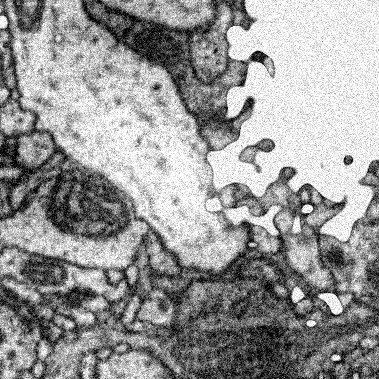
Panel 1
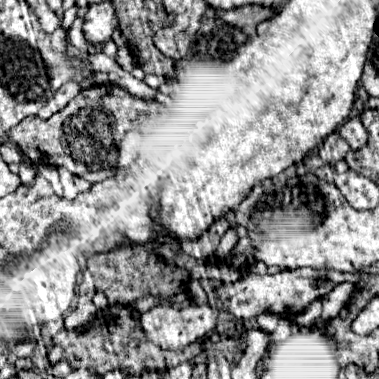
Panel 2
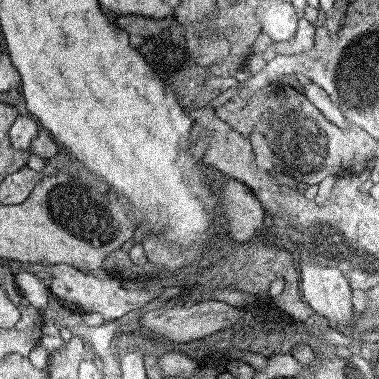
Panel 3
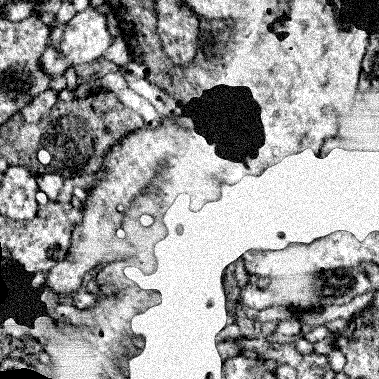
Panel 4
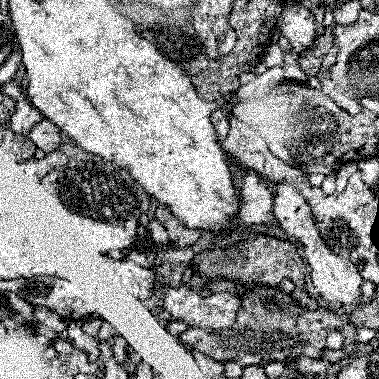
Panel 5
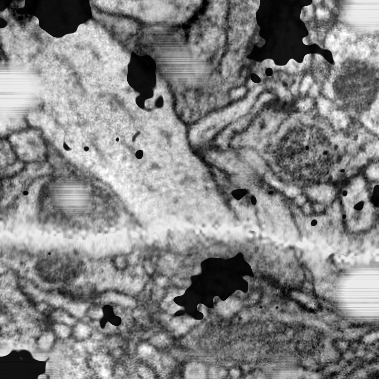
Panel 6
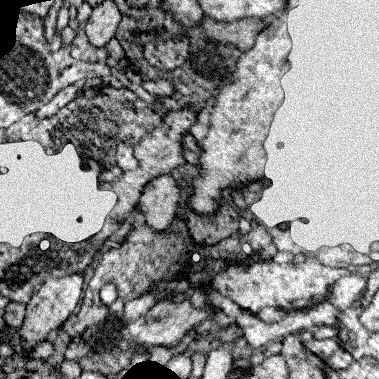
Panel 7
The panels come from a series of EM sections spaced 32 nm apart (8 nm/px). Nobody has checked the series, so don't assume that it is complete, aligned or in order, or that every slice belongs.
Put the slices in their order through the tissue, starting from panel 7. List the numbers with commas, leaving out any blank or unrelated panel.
7, 3, 2, 5, 6, 4, 1

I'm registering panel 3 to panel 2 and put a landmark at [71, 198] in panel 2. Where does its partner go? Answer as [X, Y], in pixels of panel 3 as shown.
[320, 206]

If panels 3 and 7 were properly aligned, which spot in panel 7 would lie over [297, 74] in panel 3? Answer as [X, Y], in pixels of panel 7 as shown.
[84, 79]

